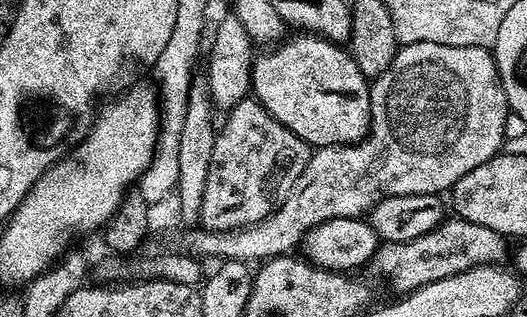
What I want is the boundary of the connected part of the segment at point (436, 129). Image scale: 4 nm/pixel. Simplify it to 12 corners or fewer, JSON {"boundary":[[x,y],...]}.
{"boundary":[[403,45],[366,139],[191,251],[263,262],[388,196],[444,194],[505,147],[488,48]]}

